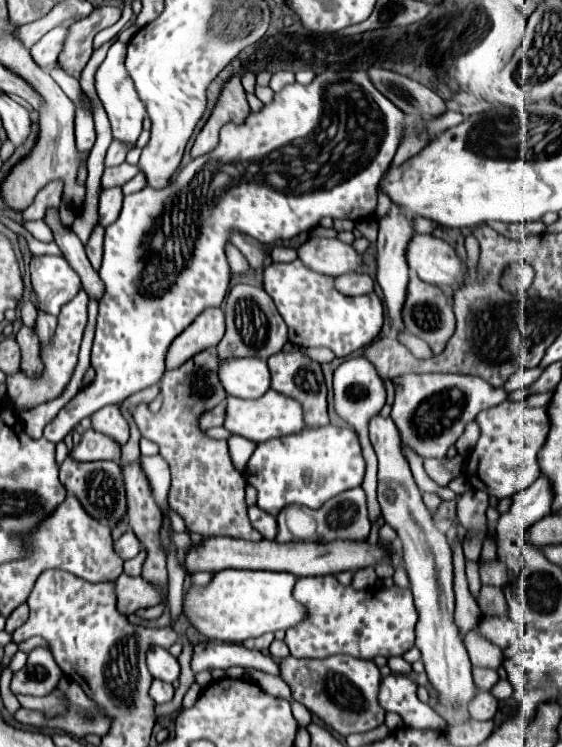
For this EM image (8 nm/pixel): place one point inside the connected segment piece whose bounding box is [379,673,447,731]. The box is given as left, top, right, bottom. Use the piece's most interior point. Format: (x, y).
(397, 693)

